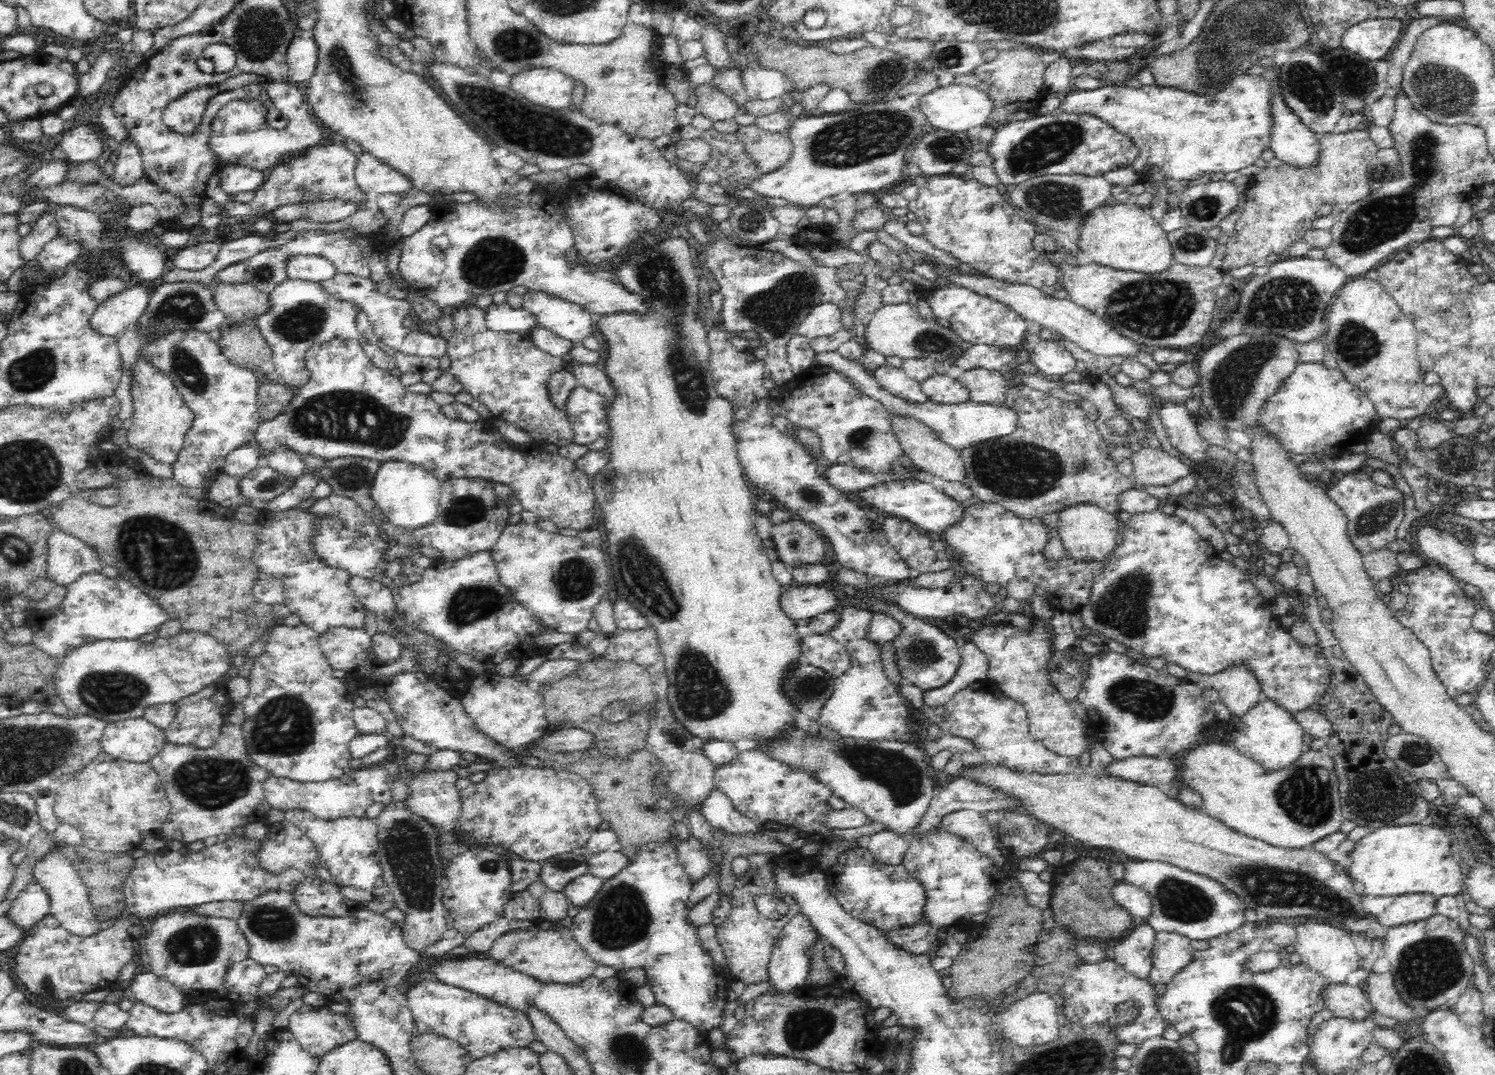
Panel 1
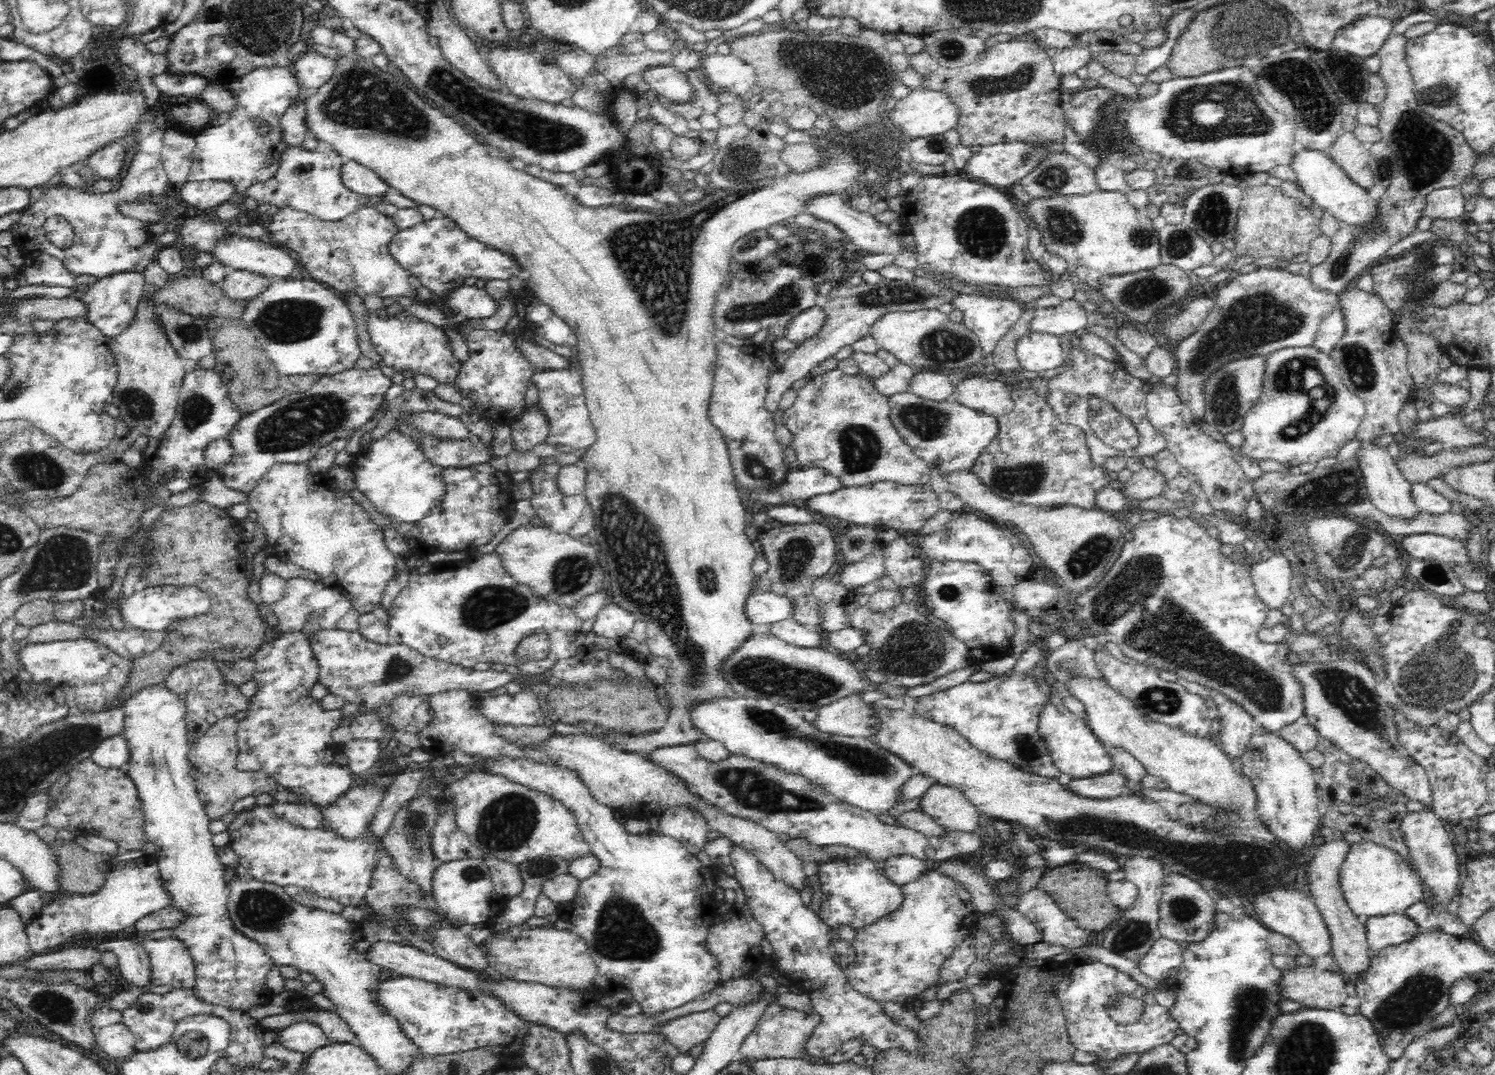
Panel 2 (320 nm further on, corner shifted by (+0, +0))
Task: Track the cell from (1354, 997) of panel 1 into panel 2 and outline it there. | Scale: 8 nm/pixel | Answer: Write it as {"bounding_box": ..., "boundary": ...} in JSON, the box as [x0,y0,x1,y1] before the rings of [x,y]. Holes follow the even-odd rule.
{"bounding_box":[1280,964,1349,1011],"boundary":[[[1318,964],[1308,967],[1298,965],[1293,969],[1284,970],[1280,993],[1284,998],[1298,1002],[1303,1008],[1312,1007],[1334,1011],[1340,1011],[1349,998],[1346,980],[1341,976],[1340,971],[1335,968],[1322,968]]]}

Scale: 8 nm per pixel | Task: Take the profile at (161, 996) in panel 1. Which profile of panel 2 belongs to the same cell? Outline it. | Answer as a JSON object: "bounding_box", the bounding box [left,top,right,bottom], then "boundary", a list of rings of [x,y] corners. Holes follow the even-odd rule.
{"bounding_box":[95,938,154,990],"boundary":[[[130,938],[110,940],[110,942],[96,944],[95,949],[100,954],[104,954],[104,952],[116,954],[122,978],[132,988],[148,990],[148,988],[154,986],[150,957],[139,942]]]}

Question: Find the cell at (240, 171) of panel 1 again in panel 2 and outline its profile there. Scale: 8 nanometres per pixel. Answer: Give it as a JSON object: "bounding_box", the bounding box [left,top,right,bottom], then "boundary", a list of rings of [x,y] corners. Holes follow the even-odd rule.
{"bounding_box":[180,180,236,210],"boundary":[[[187,180],[182,184],[180,196],[184,204],[204,210],[230,200],[234,192],[236,192],[234,183],[225,180],[206,182],[190,182]]]}

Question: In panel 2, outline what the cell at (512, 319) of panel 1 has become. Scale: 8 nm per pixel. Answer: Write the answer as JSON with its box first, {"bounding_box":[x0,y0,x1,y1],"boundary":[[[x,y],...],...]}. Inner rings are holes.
{"bounding_box":[442,285,498,320],"boundary":[[[464,285],[445,296],[442,303],[453,313],[462,313],[472,320],[486,320],[498,312],[498,301],[488,294],[485,287]]]}

